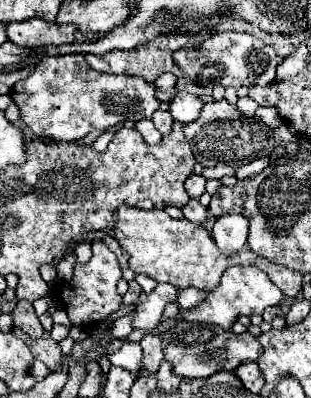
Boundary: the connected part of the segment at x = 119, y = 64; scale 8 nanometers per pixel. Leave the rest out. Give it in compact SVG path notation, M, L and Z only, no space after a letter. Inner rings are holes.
M162 34L162 36L156 36L154 40L146 42L146 44L138 44L138 48L132 48L132 50L112 50L112 52L106 52L104 56L94 56L94 54L88 54L86 56L86 62L96 70L96 72L106 72L106 74L128 74L128 76L140 76L144 78L148 84L154 84L154 80L162 74L162 72L172 72L178 82L176 82L176 90L186 90L186 76L182 74L182 70L174 64L172 60L172 52L182 48L184 44L188 44L192 40L190 34Z

